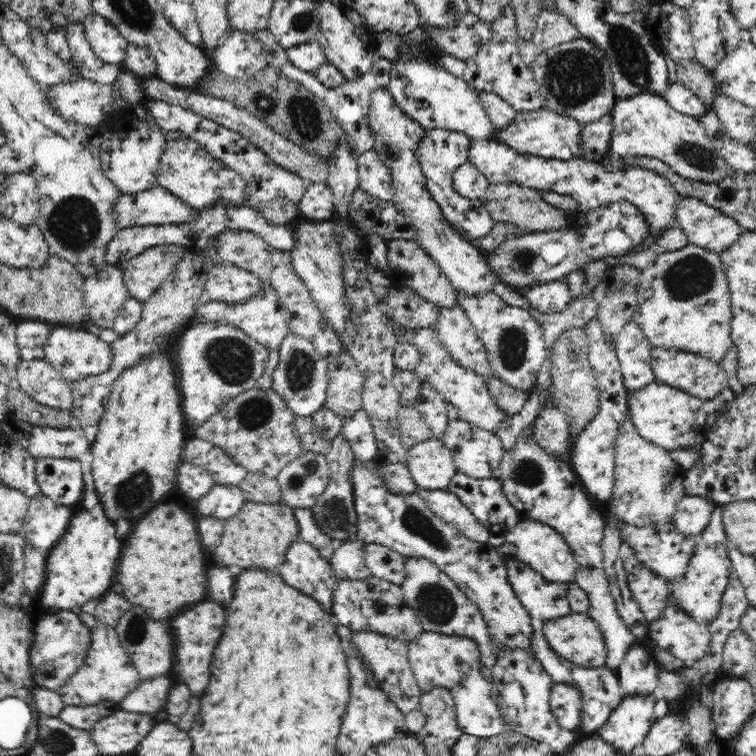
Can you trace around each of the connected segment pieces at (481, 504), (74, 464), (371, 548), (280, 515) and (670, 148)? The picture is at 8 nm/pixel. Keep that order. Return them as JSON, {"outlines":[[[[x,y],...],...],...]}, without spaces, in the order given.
{"outlines":[[[[457,471],[446,489],[453,492],[482,524],[486,518],[484,508],[494,510],[484,502],[484,479],[470,478],[462,471]]],[[[37,458],[36,481],[42,494],[49,496],[55,503],[68,506],[82,500],[84,494],[84,470],[78,459],[72,458]]],[[[365,543],[363,551],[366,566],[372,575],[395,585],[404,582],[406,557],[376,543]]],[[[246,501],[240,512],[226,520],[220,546],[216,546],[216,560],[226,566],[258,568],[275,572],[286,558],[286,550],[300,538],[294,508],[283,501],[274,504]]],[[[640,93],[620,99],[611,110],[613,130],[609,156],[626,159],[649,157],[661,160],[672,171],[692,182],[716,184],[733,172],[711,142],[709,134],[695,116],[686,116],[672,108],[663,95]]]]}

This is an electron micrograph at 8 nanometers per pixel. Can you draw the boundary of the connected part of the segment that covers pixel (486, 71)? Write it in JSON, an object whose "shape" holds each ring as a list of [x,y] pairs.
{"shape":[[[505,4],[501,16],[491,23],[492,38],[484,44],[476,56],[466,61],[462,78],[477,92],[486,91],[502,97],[516,112],[536,111],[545,108],[545,99],[540,95],[540,87],[534,80],[531,67],[522,62],[517,35],[517,24],[513,8]]]}

